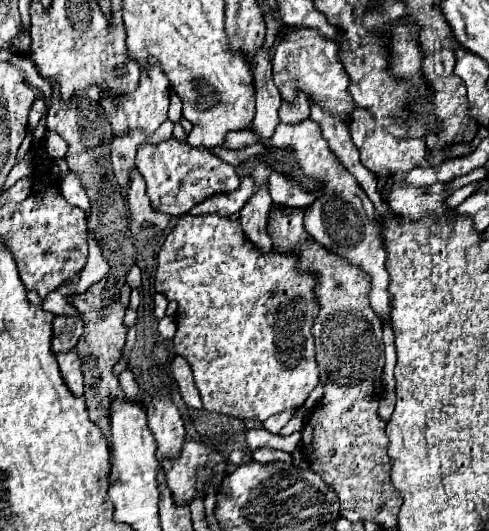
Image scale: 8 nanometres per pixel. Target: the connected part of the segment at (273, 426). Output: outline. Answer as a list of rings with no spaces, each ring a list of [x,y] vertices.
[[[285,410],[280,414],[270,416],[262,426],[264,426],[264,430],[268,430],[272,434],[280,434],[280,430],[282,430],[292,416],[293,410]]]

